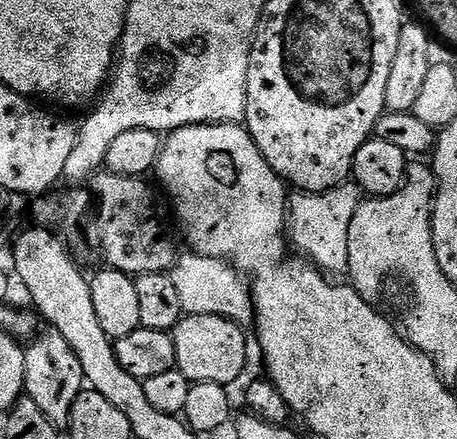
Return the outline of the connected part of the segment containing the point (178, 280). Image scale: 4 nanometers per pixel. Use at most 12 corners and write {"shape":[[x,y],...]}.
{"shape":[[180,255],[169,273],[189,316],[255,319],[226,260]]}

